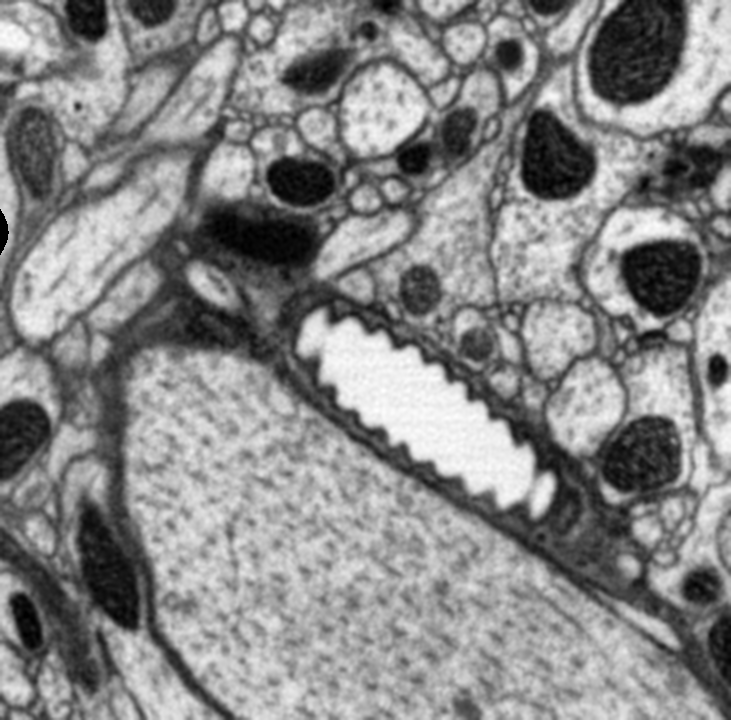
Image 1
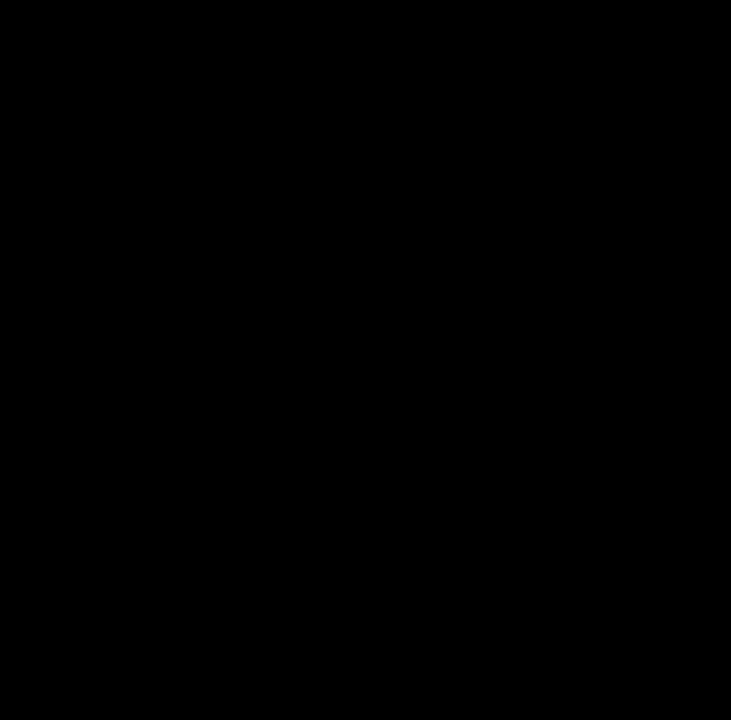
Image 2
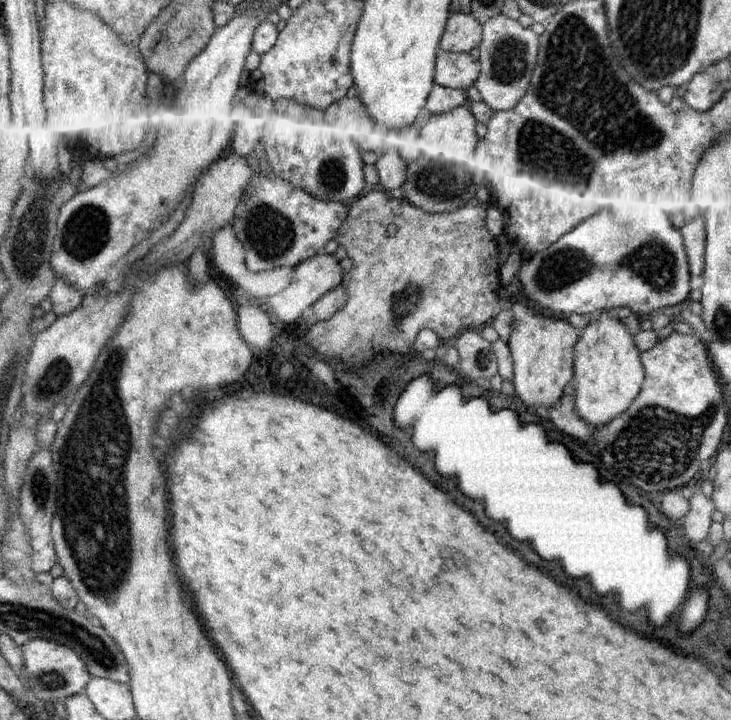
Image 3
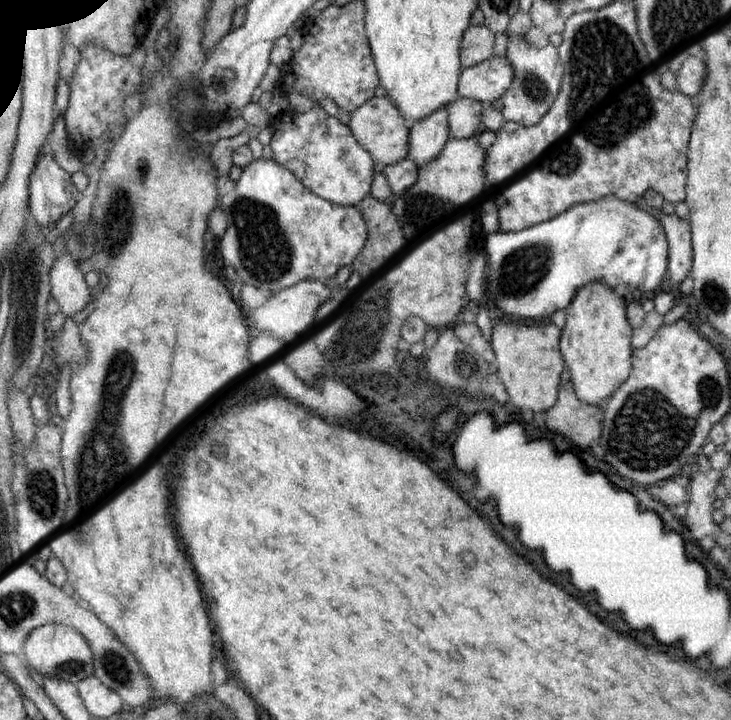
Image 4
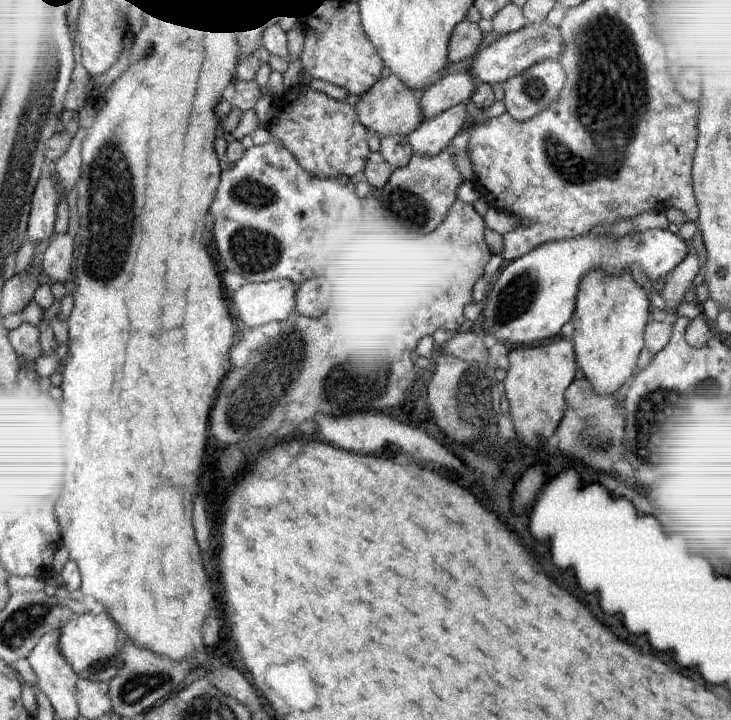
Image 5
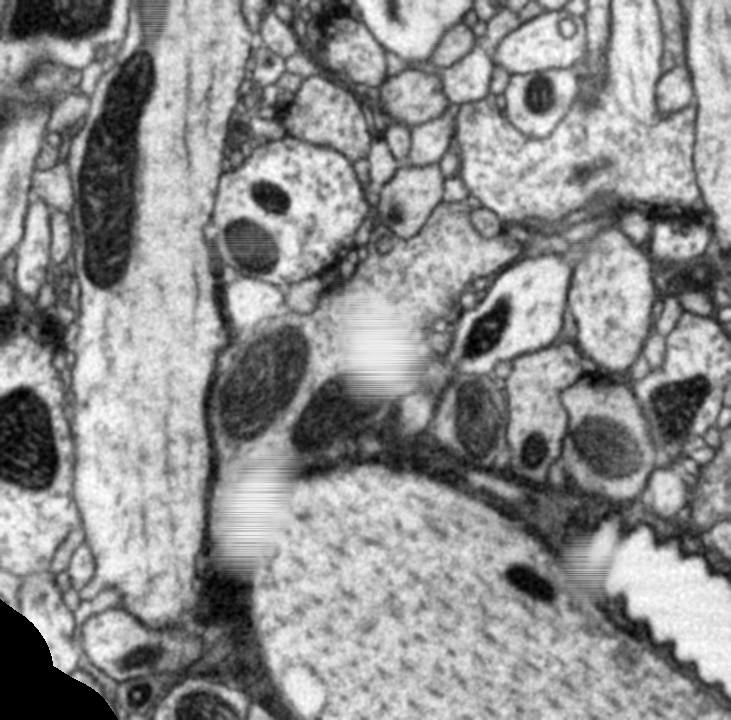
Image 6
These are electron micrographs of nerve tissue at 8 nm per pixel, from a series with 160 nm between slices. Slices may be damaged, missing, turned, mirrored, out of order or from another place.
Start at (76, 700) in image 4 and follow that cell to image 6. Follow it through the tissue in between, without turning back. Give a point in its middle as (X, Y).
(48, 627)

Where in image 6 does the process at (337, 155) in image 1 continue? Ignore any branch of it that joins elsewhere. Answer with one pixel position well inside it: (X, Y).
(414, 98)

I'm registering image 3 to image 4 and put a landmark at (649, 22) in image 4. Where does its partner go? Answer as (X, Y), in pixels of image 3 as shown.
(632, 8)

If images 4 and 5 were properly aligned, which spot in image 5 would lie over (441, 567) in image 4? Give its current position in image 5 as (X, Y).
(446, 573)

